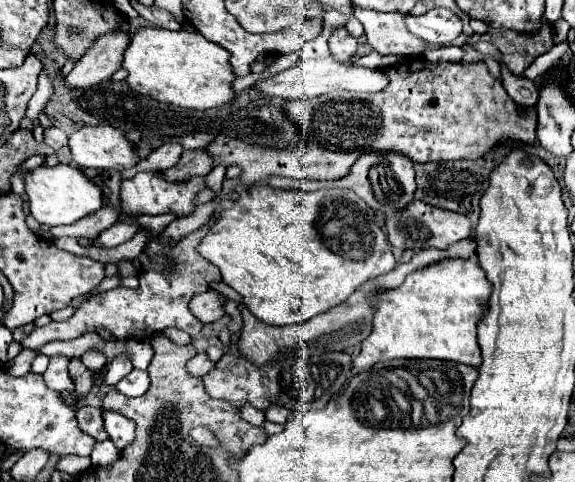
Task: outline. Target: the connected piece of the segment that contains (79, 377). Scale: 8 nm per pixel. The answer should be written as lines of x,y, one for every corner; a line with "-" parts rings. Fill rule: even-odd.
70,359
68,369
70,369
70,377
72,377
72,381
74,381
74,391
76,391
78,399
84,399
84,397
90,393
92,385
94,385
94,381
92,381
92,371
88,371
88,369
80,363
80,359

